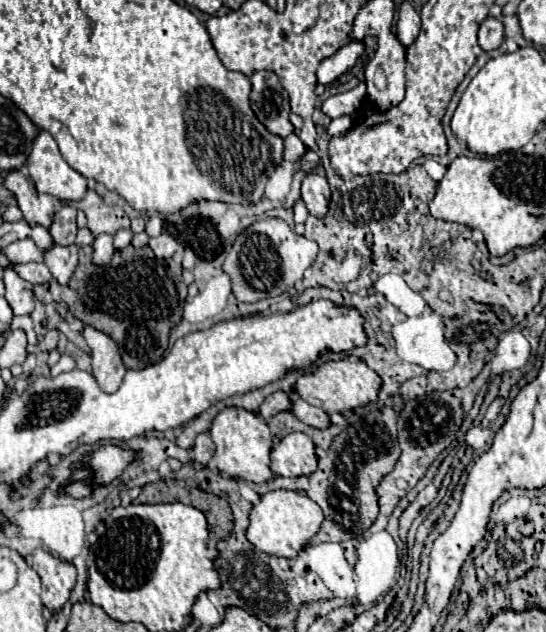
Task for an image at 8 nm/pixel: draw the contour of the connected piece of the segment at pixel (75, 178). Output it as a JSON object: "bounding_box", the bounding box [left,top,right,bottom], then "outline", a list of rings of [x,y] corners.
{"bounding_box":[26,130,88,202],"outline":[[[40,130],[26,168],[40,194],[50,194],[72,202],[82,200],[88,190],[86,178],[66,164],[58,144],[46,130]]]}

